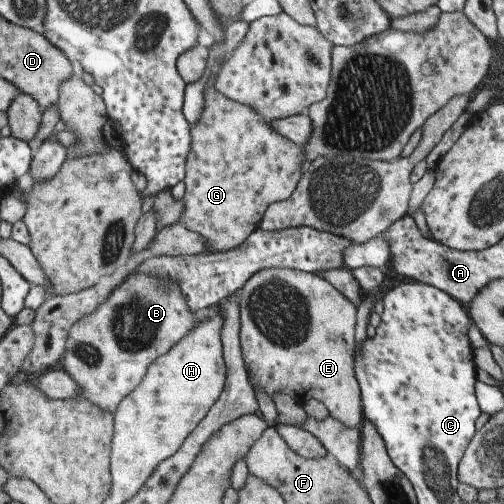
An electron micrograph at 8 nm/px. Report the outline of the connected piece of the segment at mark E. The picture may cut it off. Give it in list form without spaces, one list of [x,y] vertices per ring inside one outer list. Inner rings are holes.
[[[268,268],[260,270],[254,274],[242,289],[236,293],[240,302],[240,348],[242,348],[244,356],[244,364],[248,370],[248,380],[251,386],[260,386],[266,394],[274,397],[276,392],[284,392],[288,396],[295,398],[298,404],[304,404],[309,399],[315,399],[322,402],[329,415],[340,420],[346,428],[361,428],[363,425],[362,402],[360,388],[354,374],[354,350],[356,345],[356,322],[358,314],[358,304],[350,302],[342,292],[336,290],[328,280],[322,278],[318,273],[309,274],[296,269],[288,268]]]

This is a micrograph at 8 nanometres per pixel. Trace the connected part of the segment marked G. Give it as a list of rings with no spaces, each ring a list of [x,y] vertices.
[[[217,74],[209,76],[203,93],[204,108],[191,126],[192,150],[186,156],[186,176],[183,180],[186,190],[182,200],[184,212],[179,222],[206,240],[208,253],[222,254],[237,249],[248,240],[250,234],[259,228],[268,206],[290,198],[304,174],[307,162],[304,149],[276,134],[276,130],[272,130],[270,123],[256,114],[256,110],[218,92],[216,77]]]

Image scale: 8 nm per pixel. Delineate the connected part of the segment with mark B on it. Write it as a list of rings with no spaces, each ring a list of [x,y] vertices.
[[[130,274],[110,293],[106,302],[100,304],[92,314],[80,318],[70,328],[59,366],[80,386],[80,396],[76,400],[92,402],[100,410],[112,412],[114,415],[120,400],[140,385],[152,362],[166,354],[186,334],[190,334],[192,328],[196,330],[200,320],[202,319],[196,319],[195,312],[188,308],[184,294],[174,280],[146,274]]]

